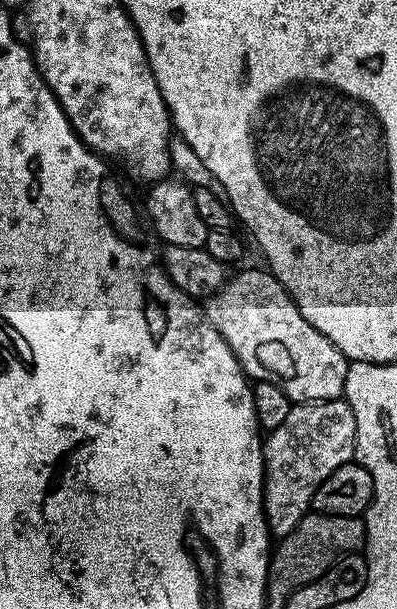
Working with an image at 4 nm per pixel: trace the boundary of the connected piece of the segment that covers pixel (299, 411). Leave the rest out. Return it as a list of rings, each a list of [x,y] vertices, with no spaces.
[[[332,398],[329,402],[303,402],[295,404],[291,408],[291,412],[287,412],[287,420],[283,420],[283,424],[279,424],[279,428],[268,431],[267,437],[263,442],[265,448],[265,501],[263,505],[265,507],[265,517],[269,520],[269,533],[274,539],[280,540],[286,538],[286,536],[304,520],[305,515],[310,513],[313,505],[313,497],[319,488],[319,484],[323,484],[323,480],[327,480],[327,476],[331,476],[331,472],[335,472],[335,468],[354,461],[353,445],[355,444],[356,431],[355,412],[349,407],[348,402],[341,398]]]

